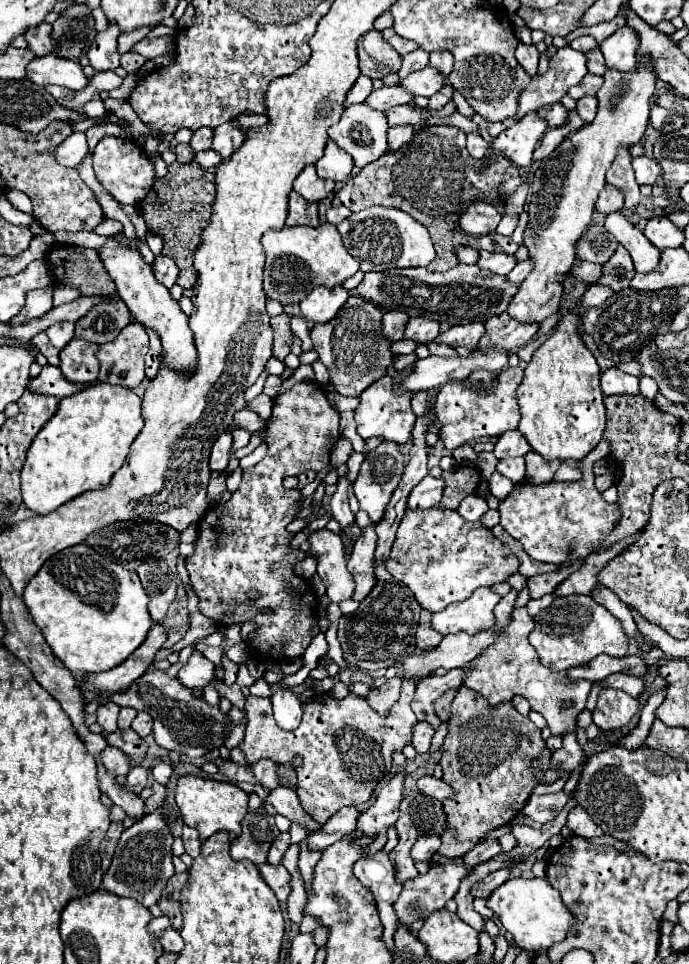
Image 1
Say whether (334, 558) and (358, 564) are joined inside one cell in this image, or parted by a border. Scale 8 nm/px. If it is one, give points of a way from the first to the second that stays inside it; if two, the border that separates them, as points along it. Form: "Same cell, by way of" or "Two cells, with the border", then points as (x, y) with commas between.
Two cells, with the border (347, 555), (347, 569), (349, 570), (349, 573), (351, 573), (351, 575), (353, 576), (355, 584), (355, 590), (351, 598)

